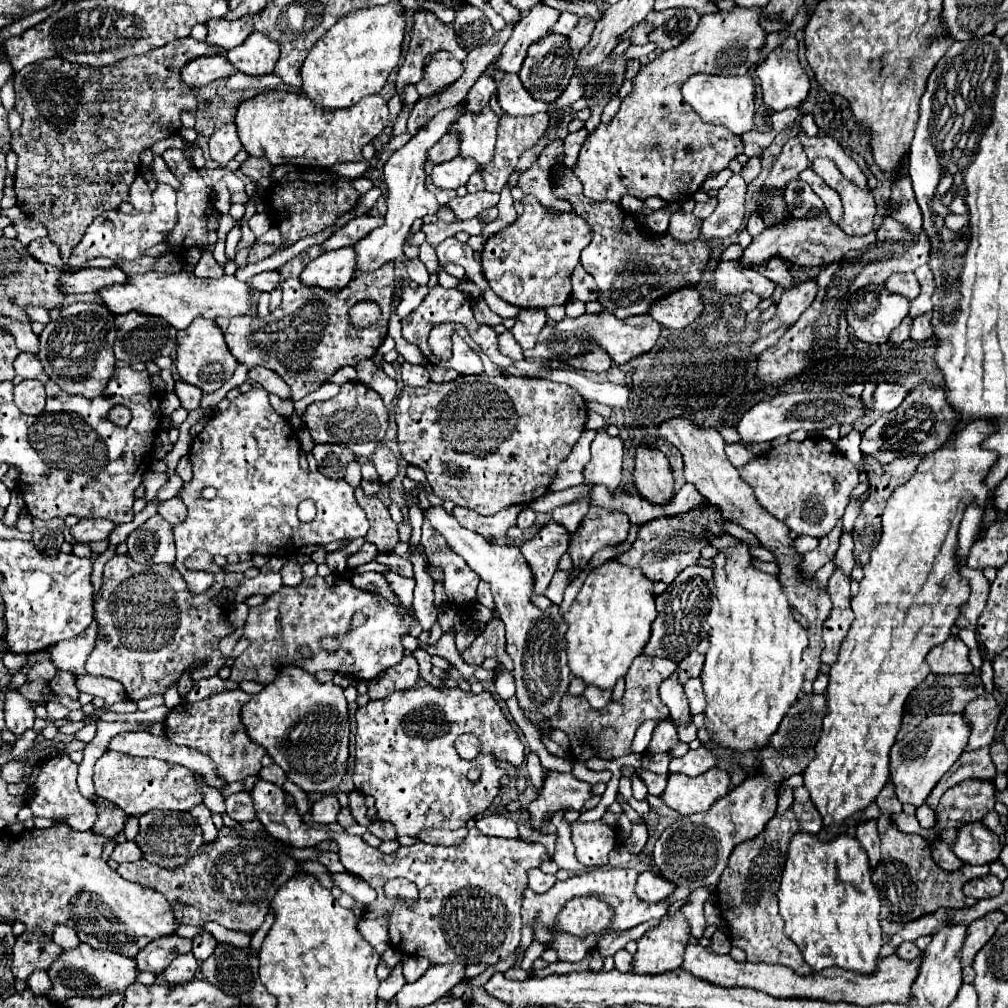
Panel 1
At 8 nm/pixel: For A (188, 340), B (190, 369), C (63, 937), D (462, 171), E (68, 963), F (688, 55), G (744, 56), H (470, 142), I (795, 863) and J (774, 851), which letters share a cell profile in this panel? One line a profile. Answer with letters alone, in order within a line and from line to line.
A B
C
D
E
F G
H
I
J

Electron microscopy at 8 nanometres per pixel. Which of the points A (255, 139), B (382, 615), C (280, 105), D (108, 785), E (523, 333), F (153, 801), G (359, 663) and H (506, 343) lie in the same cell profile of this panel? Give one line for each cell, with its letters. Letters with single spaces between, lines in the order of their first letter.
A C
B G
D F
E
H

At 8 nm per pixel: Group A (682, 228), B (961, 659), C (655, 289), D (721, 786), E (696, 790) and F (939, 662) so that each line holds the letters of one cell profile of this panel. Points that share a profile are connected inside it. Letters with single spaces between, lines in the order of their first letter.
A
B F
C
D E

